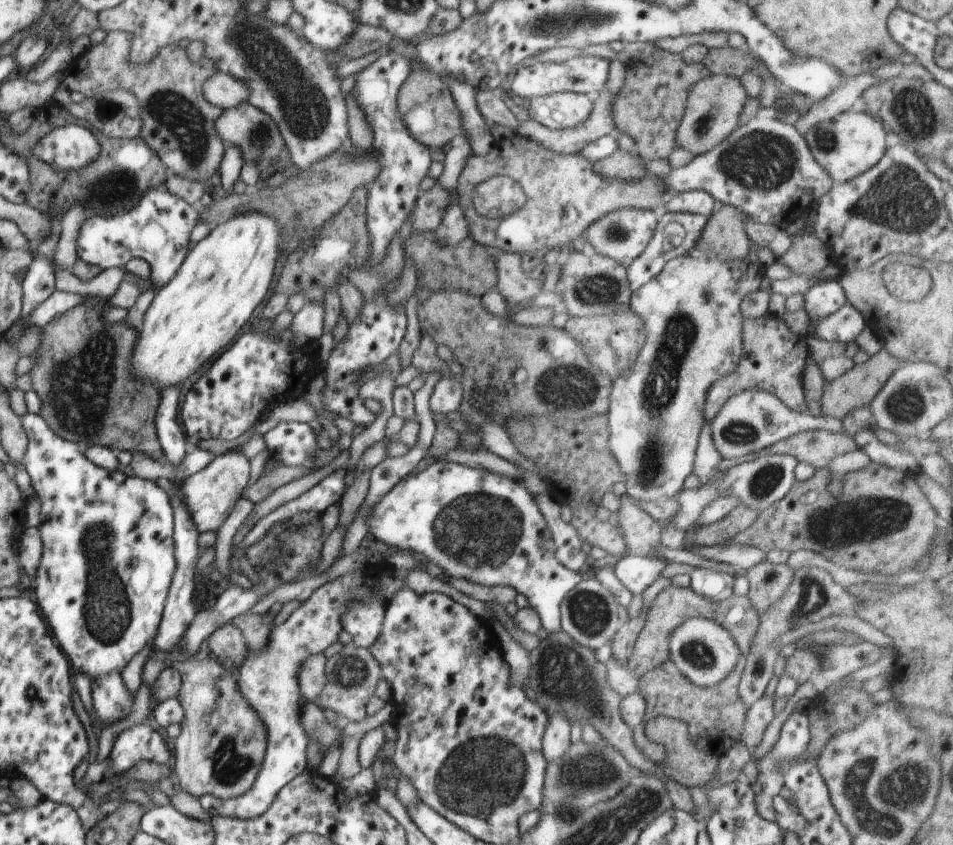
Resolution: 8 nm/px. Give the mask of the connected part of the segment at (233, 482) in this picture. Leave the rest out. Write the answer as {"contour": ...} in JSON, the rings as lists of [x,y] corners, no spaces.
{"contour":[[[240,449],[216,456],[206,468],[186,477],[180,484],[180,500],[188,508],[198,532],[216,531],[230,516],[236,502],[244,497],[243,491],[250,482],[250,462]]]}

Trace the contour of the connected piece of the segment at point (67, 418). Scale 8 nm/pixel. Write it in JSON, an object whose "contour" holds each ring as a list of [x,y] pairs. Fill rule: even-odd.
{"contour":[[[86,296],[82,304],[70,308],[53,318],[42,330],[42,342],[36,350],[36,366],[31,370],[33,391],[42,402],[39,415],[58,436],[69,442],[100,447],[118,448],[122,452],[136,452],[150,456],[154,460],[164,457],[156,429],[156,412],[160,406],[160,390],[134,380],[130,374],[130,356],[134,352],[134,344],[138,342],[138,334],[134,326],[125,320],[117,323],[107,321],[102,312],[110,308],[109,302],[100,296]]]}

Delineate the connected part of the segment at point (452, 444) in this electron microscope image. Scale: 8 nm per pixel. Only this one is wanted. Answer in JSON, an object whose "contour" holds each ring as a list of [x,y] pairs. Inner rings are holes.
{"contour":[[[434,414],[432,416],[436,433],[434,434],[434,440],[432,446],[428,450],[428,454],[424,457],[414,470],[411,470],[408,474],[414,474],[414,472],[420,472],[420,470],[426,470],[428,466],[435,462],[437,456],[441,456],[453,449],[458,449],[460,446],[460,435],[456,430],[450,426],[447,416],[442,414]]]}

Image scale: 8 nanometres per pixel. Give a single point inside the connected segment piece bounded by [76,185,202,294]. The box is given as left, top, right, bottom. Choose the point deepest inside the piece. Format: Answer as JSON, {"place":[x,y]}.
{"place":[157,230]}

